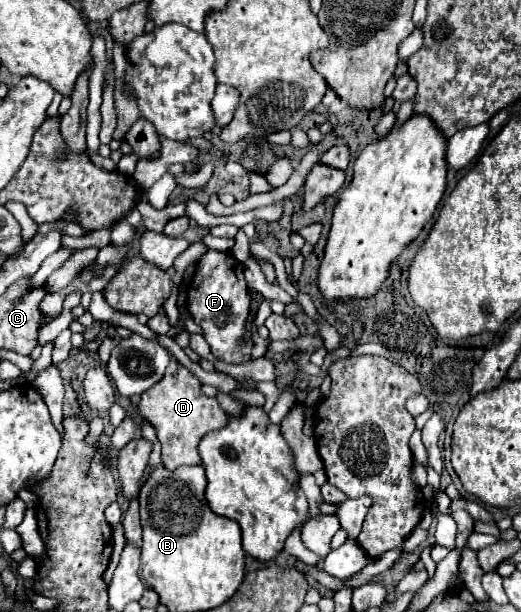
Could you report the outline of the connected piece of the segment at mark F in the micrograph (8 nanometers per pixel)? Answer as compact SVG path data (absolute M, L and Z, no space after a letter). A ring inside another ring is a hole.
M209 248L197 262L193 284L187 290L187 310L193 320L203 328L203 336L211 346L211 354L227 364L245 364L251 360L253 342L247 338L245 324L249 318L251 294L243 276L243 264L231 254ZM193 304L193 310L191 310Z

